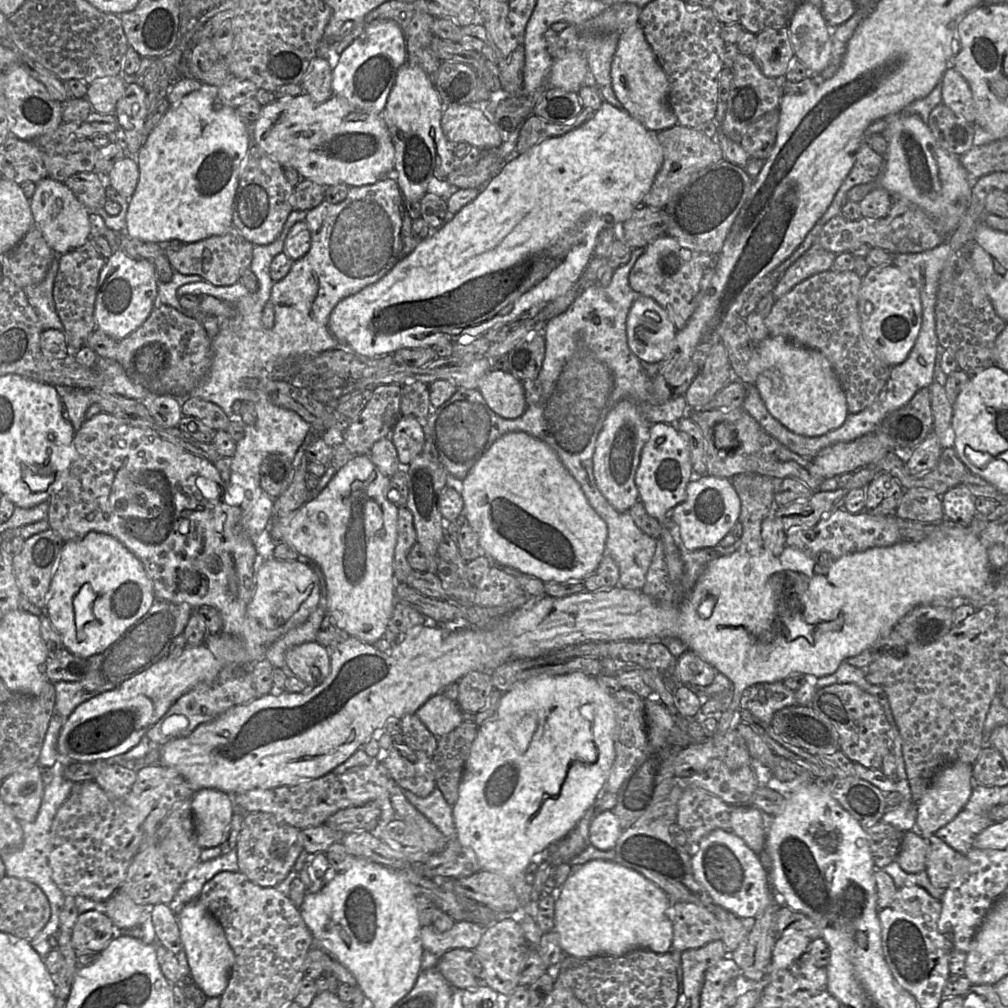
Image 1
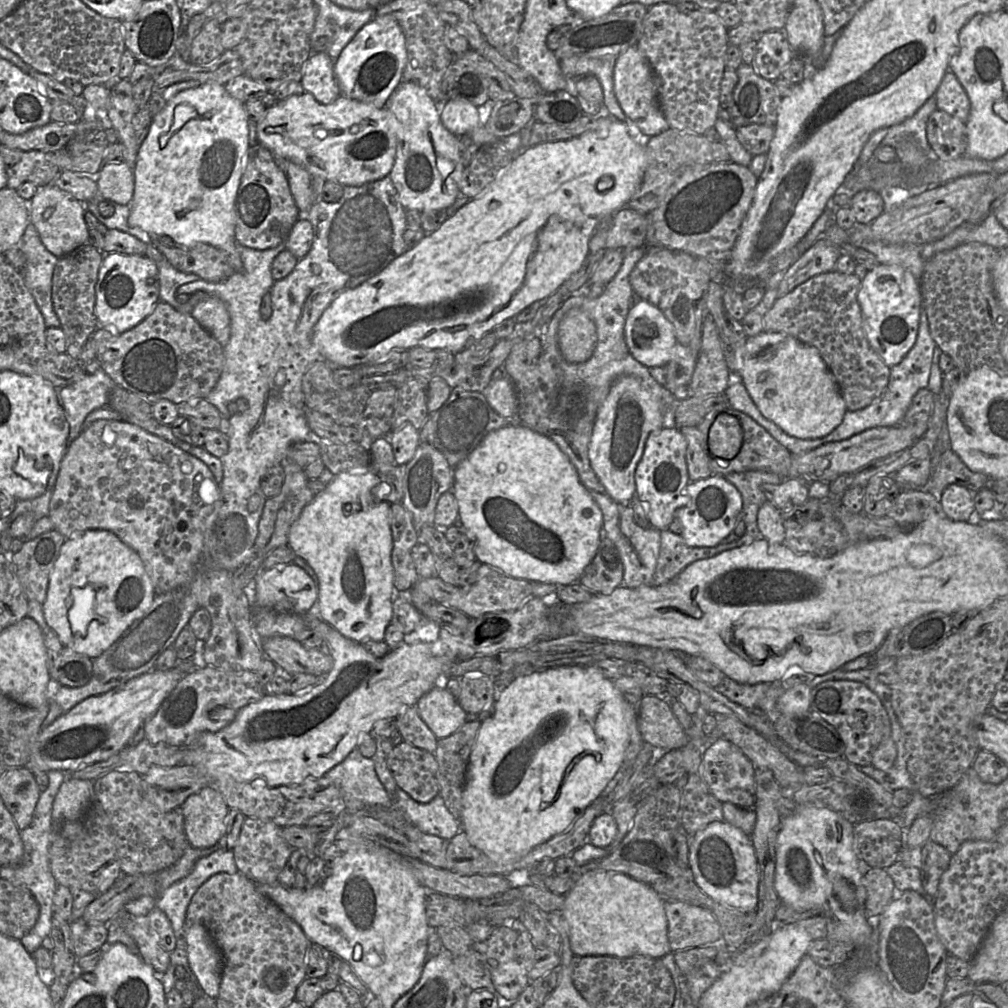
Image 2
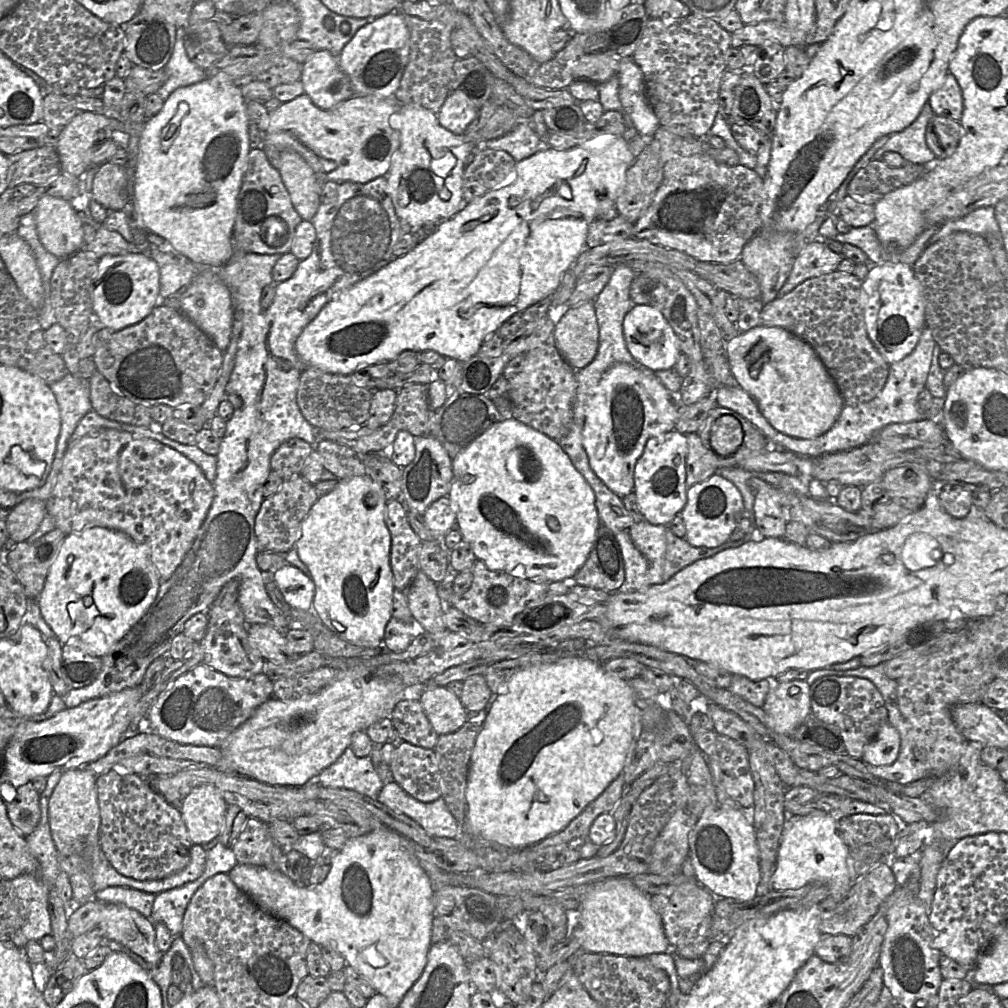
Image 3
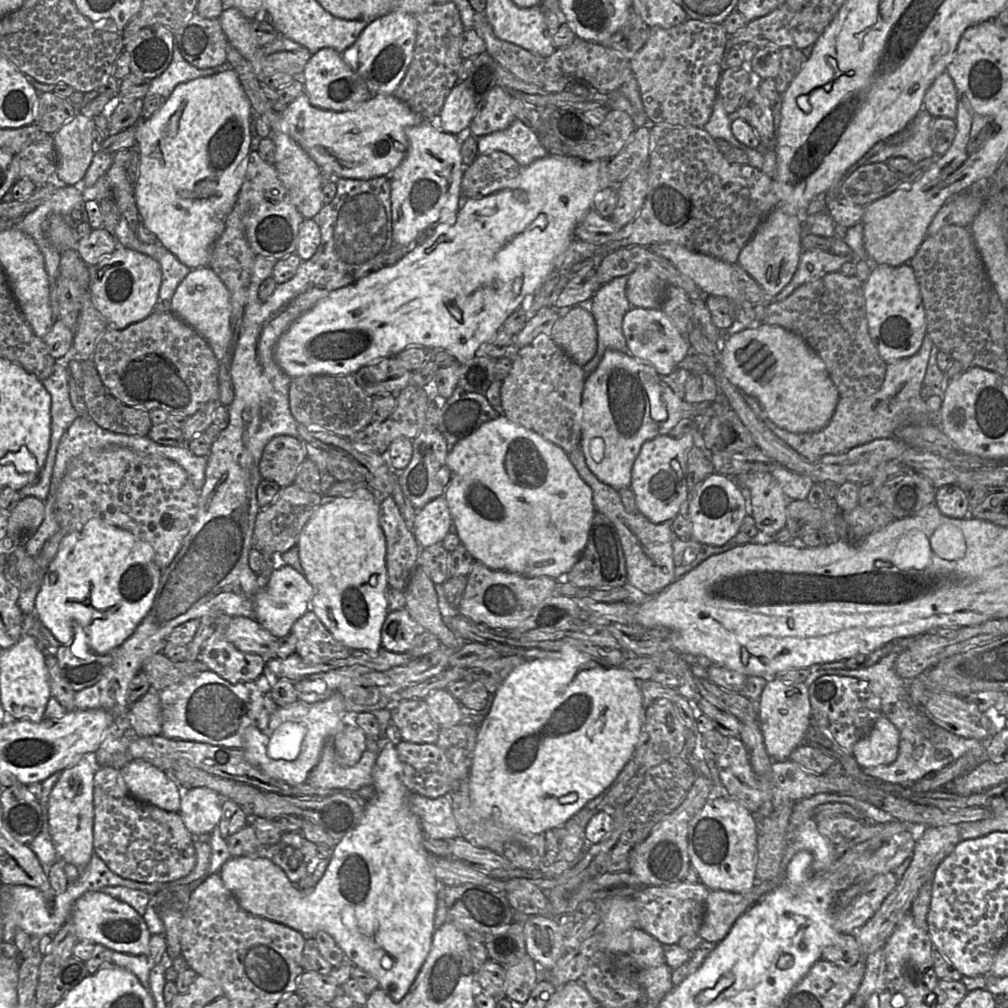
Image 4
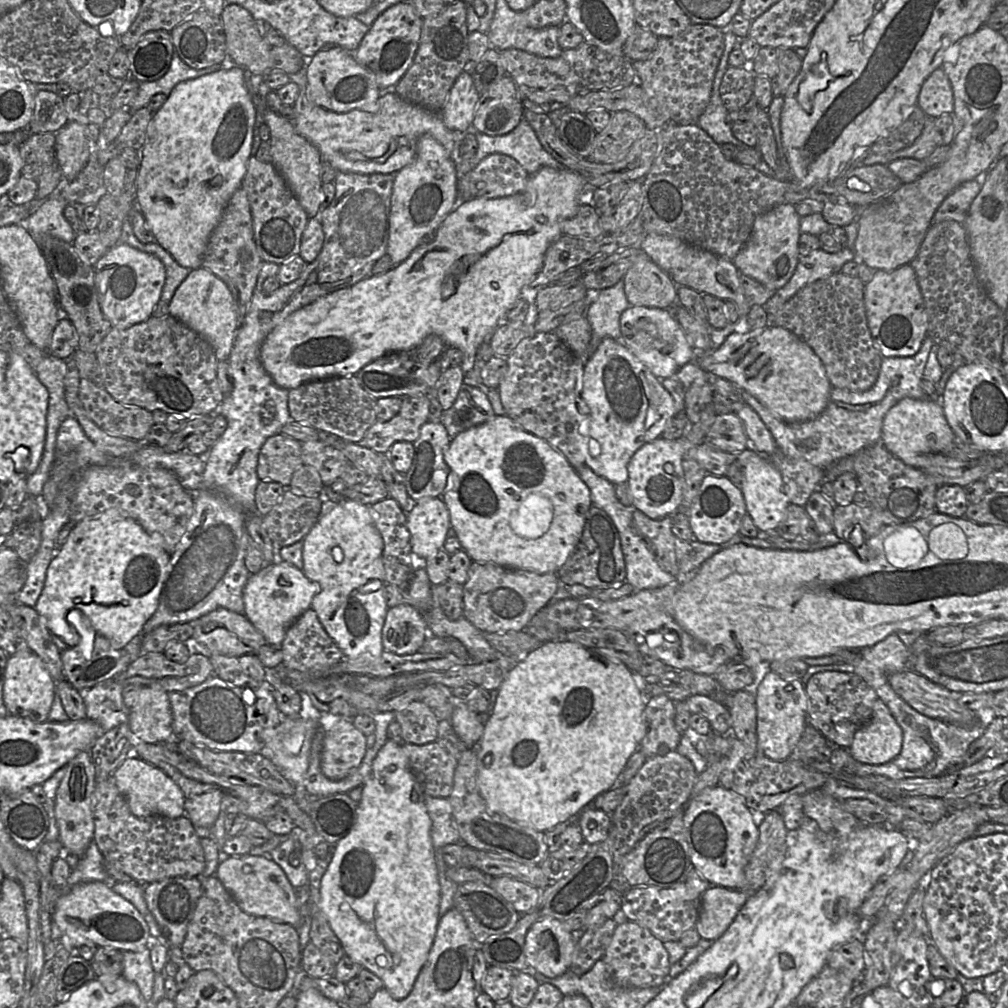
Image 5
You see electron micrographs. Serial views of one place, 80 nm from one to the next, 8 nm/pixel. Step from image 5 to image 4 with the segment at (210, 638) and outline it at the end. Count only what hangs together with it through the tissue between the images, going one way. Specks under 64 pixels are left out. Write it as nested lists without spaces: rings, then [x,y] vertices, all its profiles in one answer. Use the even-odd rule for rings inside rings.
[[[244,616],[231,618],[225,631],[225,637],[238,650],[245,653],[256,653],[265,661],[276,657],[279,639],[255,619]]]

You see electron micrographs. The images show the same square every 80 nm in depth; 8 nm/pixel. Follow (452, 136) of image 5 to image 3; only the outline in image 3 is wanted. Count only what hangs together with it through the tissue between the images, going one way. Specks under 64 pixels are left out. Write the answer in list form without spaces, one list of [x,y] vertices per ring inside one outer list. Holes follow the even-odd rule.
[[[303,94],[289,102],[281,103],[276,110],[269,113],[264,143],[282,151],[297,152],[316,174],[324,171],[329,181],[367,183],[387,174],[392,156],[399,148],[400,134],[391,127],[389,118],[400,109],[400,105],[394,98],[353,95],[335,107],[323,110],[315,106],[309,96]]]

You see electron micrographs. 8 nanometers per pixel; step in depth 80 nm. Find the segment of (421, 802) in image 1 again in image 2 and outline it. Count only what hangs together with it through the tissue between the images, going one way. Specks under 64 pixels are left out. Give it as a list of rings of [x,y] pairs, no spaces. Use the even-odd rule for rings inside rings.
[[[397,787],[392,806],[399,809],[422,832],[443,840],[449,841],[461,830],[460,822],[446,808],[440,794],[428,803],[420,803]]]

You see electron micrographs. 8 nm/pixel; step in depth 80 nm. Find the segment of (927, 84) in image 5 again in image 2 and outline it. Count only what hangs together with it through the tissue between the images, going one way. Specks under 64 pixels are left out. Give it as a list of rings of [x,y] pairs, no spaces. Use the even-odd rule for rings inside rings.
[[[947,70],[935,92],[937,109],[966,123],[970,112],[969,97],[956,75]]]

